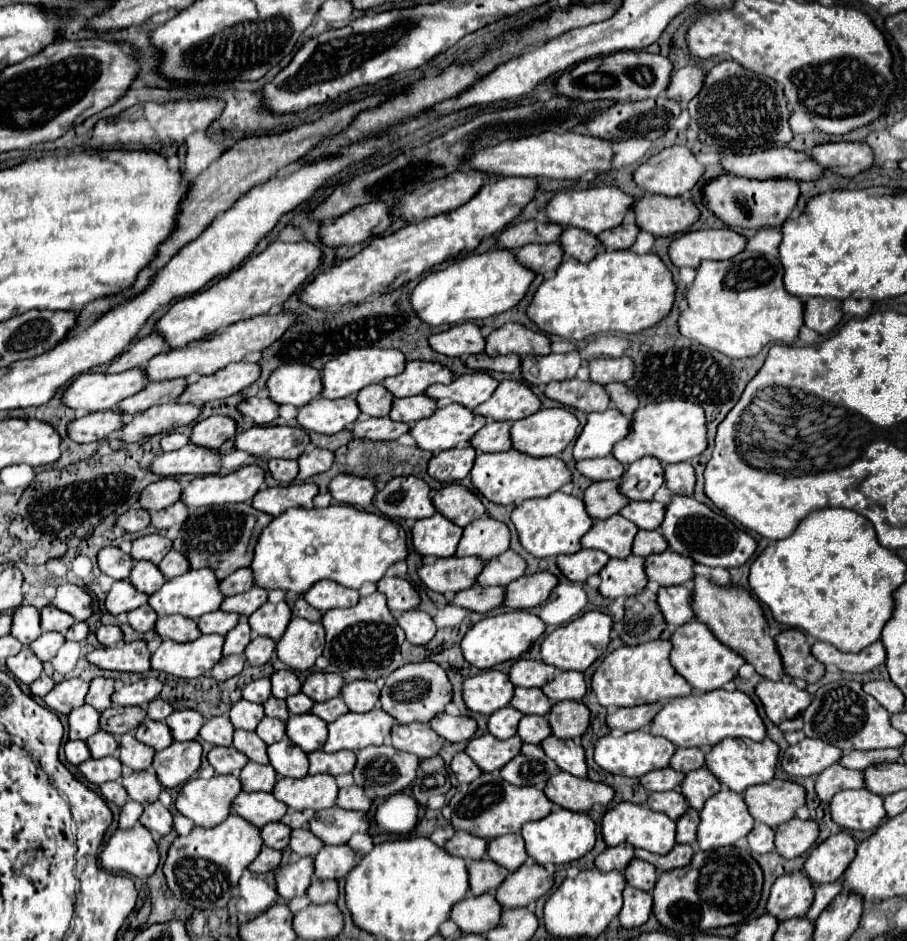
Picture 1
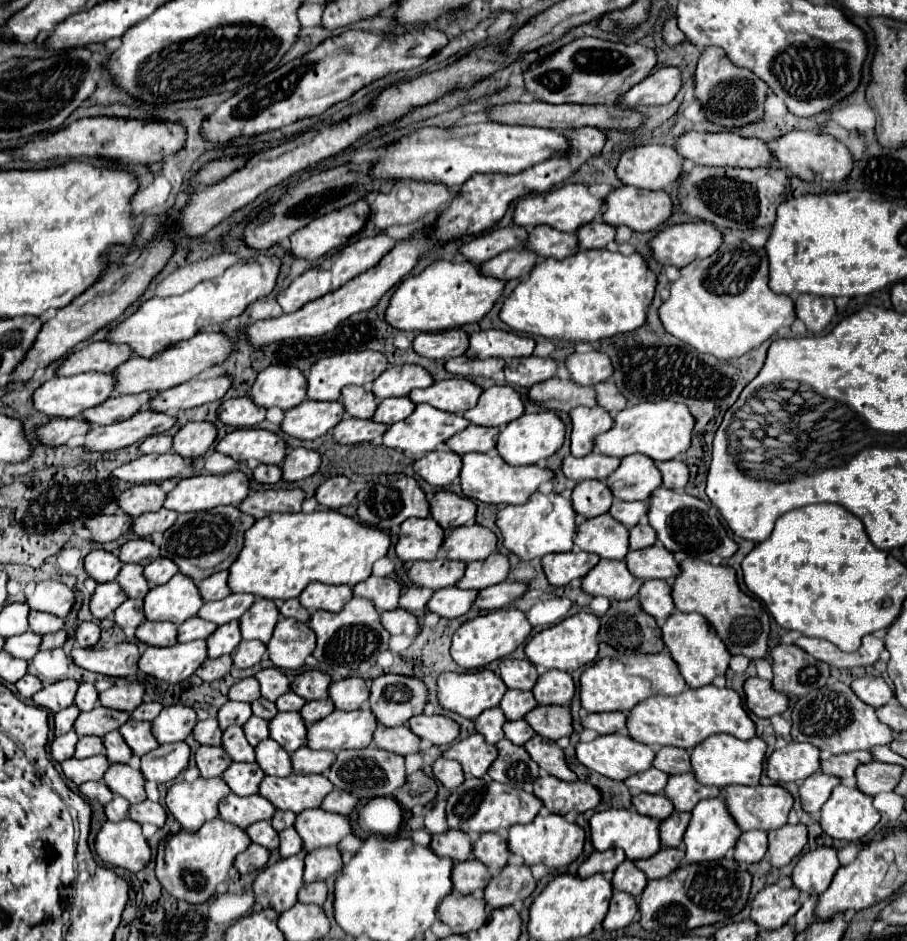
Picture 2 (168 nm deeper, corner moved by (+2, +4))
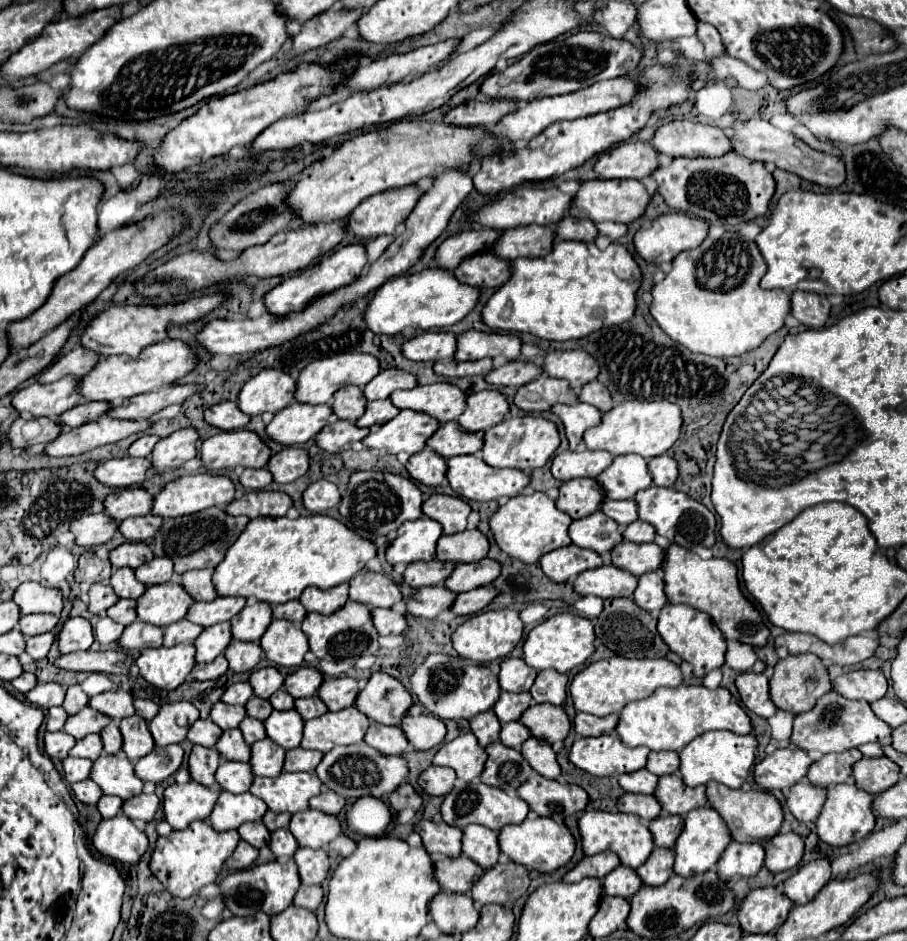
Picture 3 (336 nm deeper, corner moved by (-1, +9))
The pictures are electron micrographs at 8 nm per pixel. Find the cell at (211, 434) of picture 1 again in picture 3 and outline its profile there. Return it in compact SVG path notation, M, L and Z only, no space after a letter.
M182 428L182 430L176 430L174 434L162 438L152 450L150 472L162 474L166 468L174 470L182 462L194 458L198 454L196 440L198 440L198 434L192 428Z

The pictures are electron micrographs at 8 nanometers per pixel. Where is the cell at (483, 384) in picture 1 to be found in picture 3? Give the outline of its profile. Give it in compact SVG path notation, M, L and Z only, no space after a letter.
M452 384L416 386L412 390L396 390L390 402L400 410L414 410L436 418L440 424L456 420L464 412L466 396Z

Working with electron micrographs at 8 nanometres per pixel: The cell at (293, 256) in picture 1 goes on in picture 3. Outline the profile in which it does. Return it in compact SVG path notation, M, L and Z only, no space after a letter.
M212 294L212 296L200 296L200 298L192 298L184 304L178 306L162 306L162 308L154 308L154 306L110 306L104 312L96 314L88 326L84 328L84 332L80 334L80 344L96 354L140 354L140 350L144 350L144 346L162 342L166 338L166 328L168 324L186 324L186 322L194 322L202 316L206 316L208 312L212 312L220 302L224 300L222 294Z

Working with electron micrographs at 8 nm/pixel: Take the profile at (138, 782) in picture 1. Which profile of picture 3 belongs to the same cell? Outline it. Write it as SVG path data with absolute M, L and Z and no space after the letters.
M102 754L92 764L90 780L94 780L104 794L114 794L122 800L128 800L142 792L142 782L134 778L134 766L124 756Z

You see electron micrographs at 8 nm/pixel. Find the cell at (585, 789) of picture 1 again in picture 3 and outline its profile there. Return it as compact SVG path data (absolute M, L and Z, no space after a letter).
M538 774L528 778L516 792L538 816L566 818L582 812L588 804L588 794L580 786L540 778Z

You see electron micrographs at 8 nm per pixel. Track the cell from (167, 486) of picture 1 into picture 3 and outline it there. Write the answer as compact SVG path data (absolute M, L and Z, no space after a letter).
M122 488L104 498L104 512L122 522L132 516L144 516L152 510L152 496L142 488Z

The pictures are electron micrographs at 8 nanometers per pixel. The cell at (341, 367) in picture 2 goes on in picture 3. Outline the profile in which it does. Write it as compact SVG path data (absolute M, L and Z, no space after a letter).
M336 354L330 358L322 358L316 362L310 362L298 376L296 380L296 392L294 392L294 400L302 402L302 404L330 404L332 402L332 394L340 388L340 386L366 386L368 380L372 380L376 374L380 372L378 360L372 358L372 354Z

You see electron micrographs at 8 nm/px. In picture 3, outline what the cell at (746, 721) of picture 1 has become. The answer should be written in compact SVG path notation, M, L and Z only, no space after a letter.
M678 686L660 688L652 698L624 706L618 718L616 732L620 740L630 746L646 746L650 750L680 752L696 736L710 730L730 730L734 734L748 734L752 730L746 712L732 700L726 688L708 690L706 686Z

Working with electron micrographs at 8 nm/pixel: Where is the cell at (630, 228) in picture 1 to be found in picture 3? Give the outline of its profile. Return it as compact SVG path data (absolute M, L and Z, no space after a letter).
M564 216L556 224L554 234L556 234L556 240L584 240L584 242L592 242L596 238L598 230L588 220L574 218L574 216Z

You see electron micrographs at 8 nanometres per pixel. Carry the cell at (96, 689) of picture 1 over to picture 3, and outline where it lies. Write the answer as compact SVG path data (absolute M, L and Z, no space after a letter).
M78 684L76 686L70 686L66 690L66 698L64 698L62 708L72 716L72 714L80 712L84 706L88 706L88 696L82 692L82 688Z

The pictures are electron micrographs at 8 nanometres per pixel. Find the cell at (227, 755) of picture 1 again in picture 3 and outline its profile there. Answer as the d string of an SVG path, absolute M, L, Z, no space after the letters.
M194 746L190 756L188 756L188 770L190 778L202 786L212 786L214 772L220 764L220 756L216 754L216 748L204 748L204 746Z

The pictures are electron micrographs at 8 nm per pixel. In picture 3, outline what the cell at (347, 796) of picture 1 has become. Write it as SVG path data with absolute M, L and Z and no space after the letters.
M324 790L322 794L310 798L310 810L318 810L324 814L332 814L338 816L342 812L342 808L346 806L344 798L336 798L336 794L332 794L332 790Z

